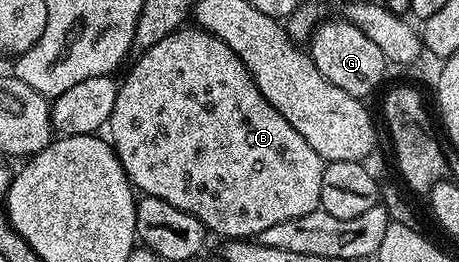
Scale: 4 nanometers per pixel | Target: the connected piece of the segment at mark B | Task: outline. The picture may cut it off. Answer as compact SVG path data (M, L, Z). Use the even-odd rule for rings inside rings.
M182 28L163 36L159 44L148 47L142 53L145 55L130 68L129 75L123 80L120 79L115 108L109 117L107 131L109 130L111 145L117 151L117 158L130 183L142 195L167 200L167 204L175 204L175 208L195 215L206 231L213 233L214 230L215 233L222 234L222 239L225 240L252 239L259 232L263 232L263 228L271 228L283 220L295 220L295 216L307 216L307 212L318 210L321 205L323 172L327 165L325 159L321 158L319 152L315 152L315 148L311 148L311 144L307 144L307 140L303 140L303 136L299 136L299 132L295 132L295 128L291 128L291 124L287 124L287 120L283 120L283 116L279 116L279 112L261 95L243 60L239 60L239 56L226 42L205 29L192 29Z

